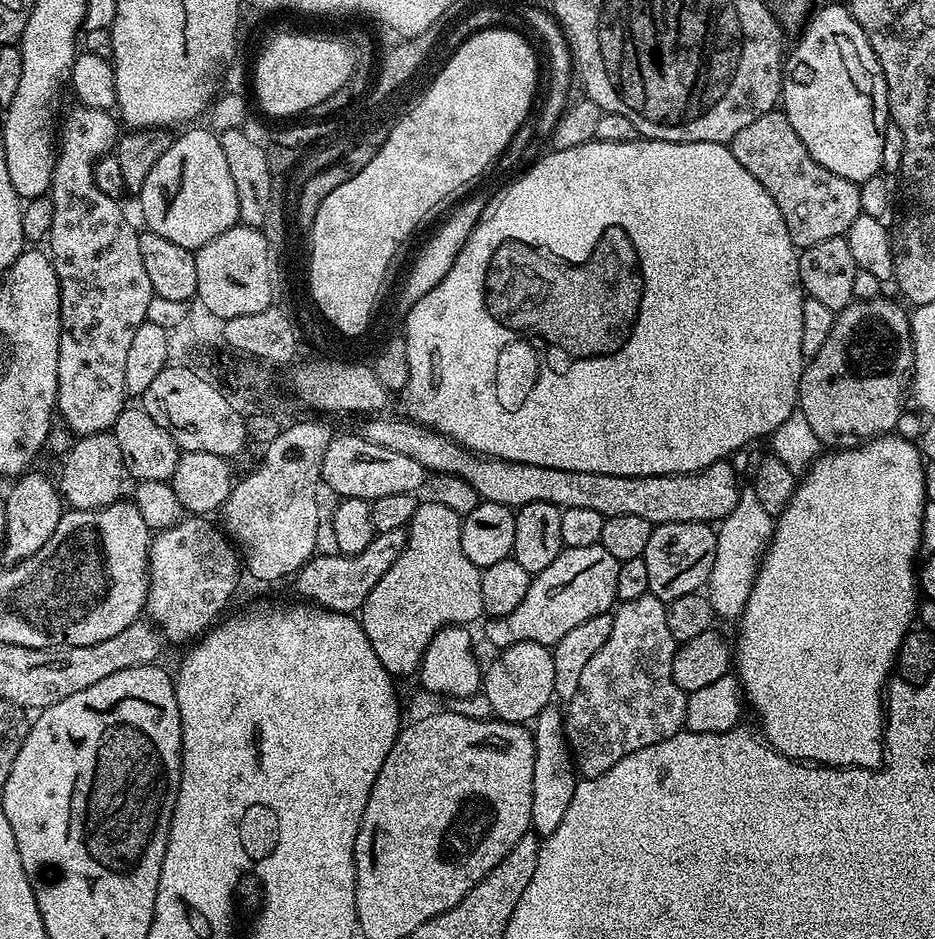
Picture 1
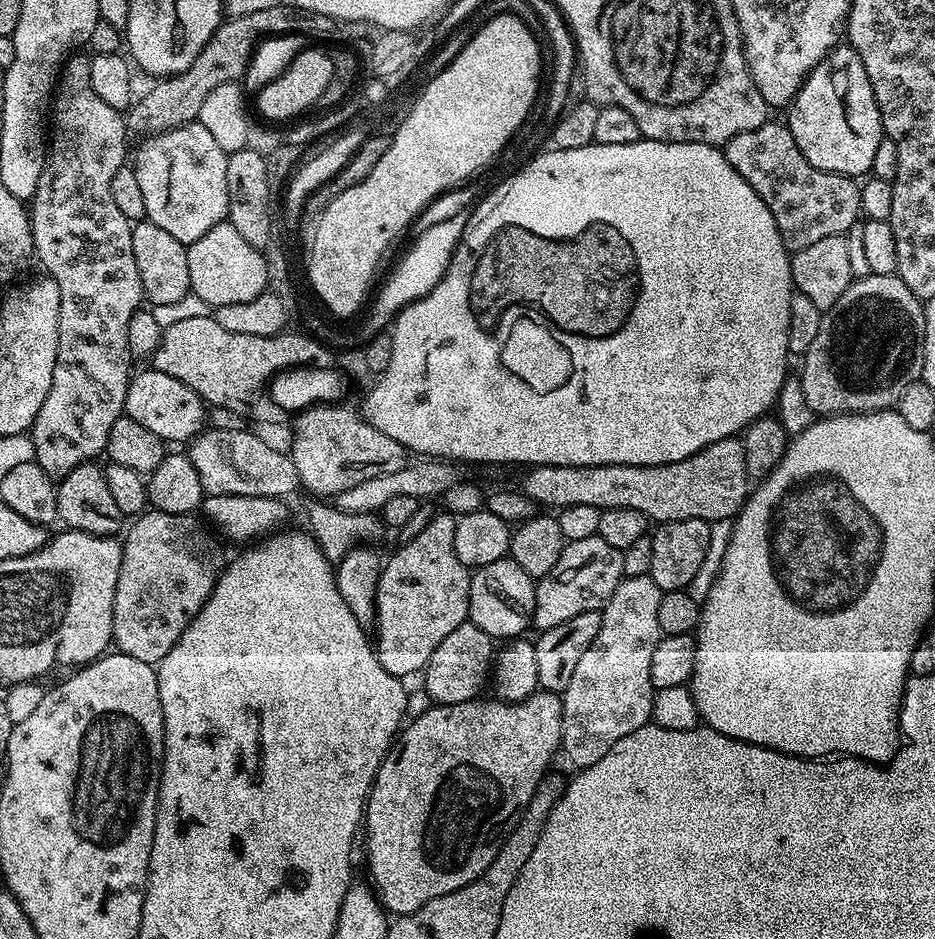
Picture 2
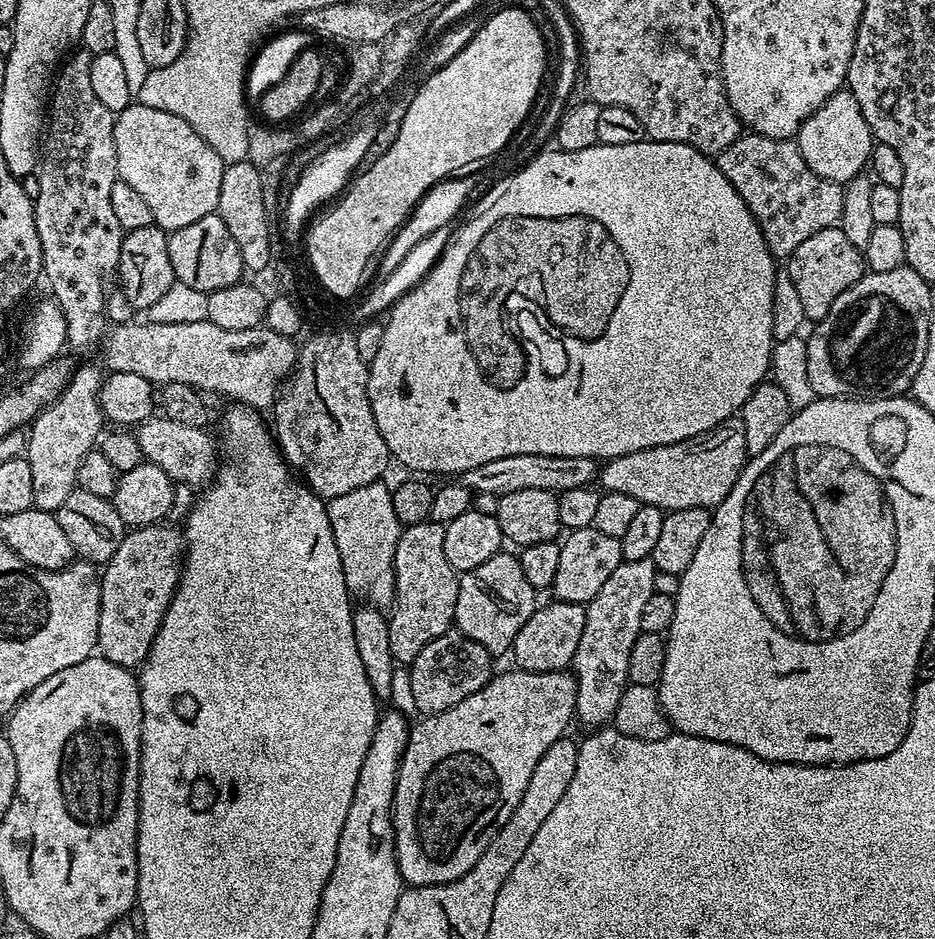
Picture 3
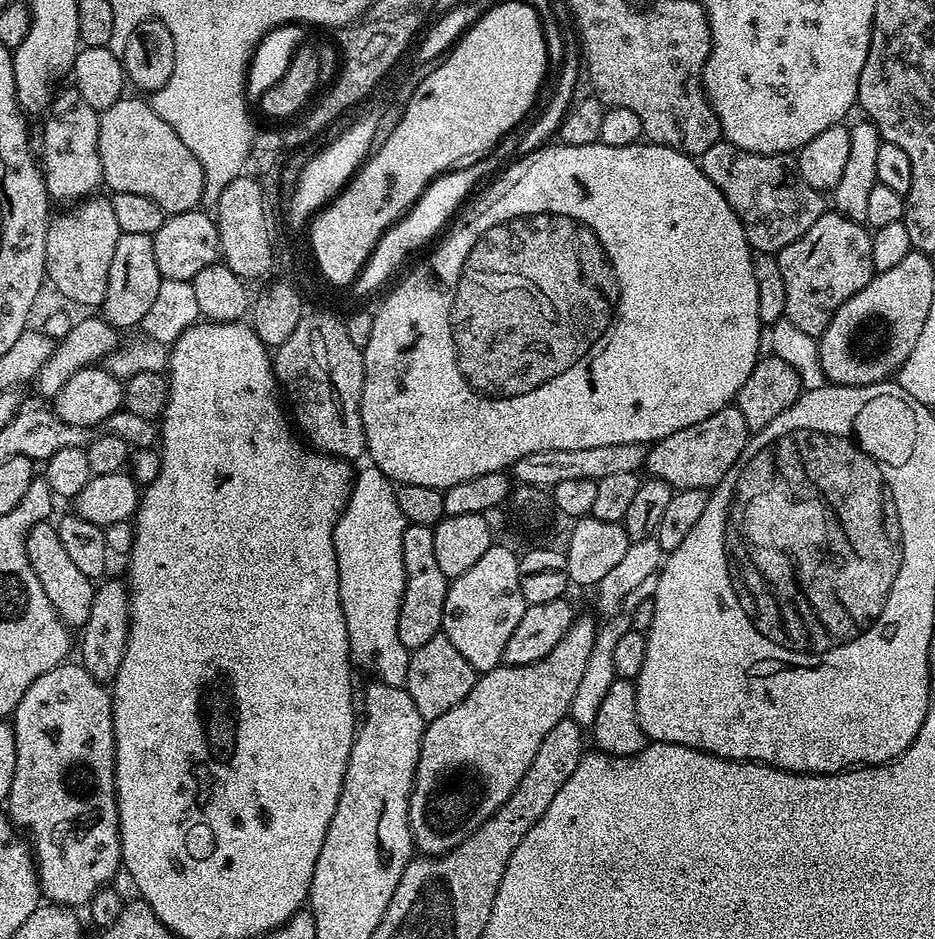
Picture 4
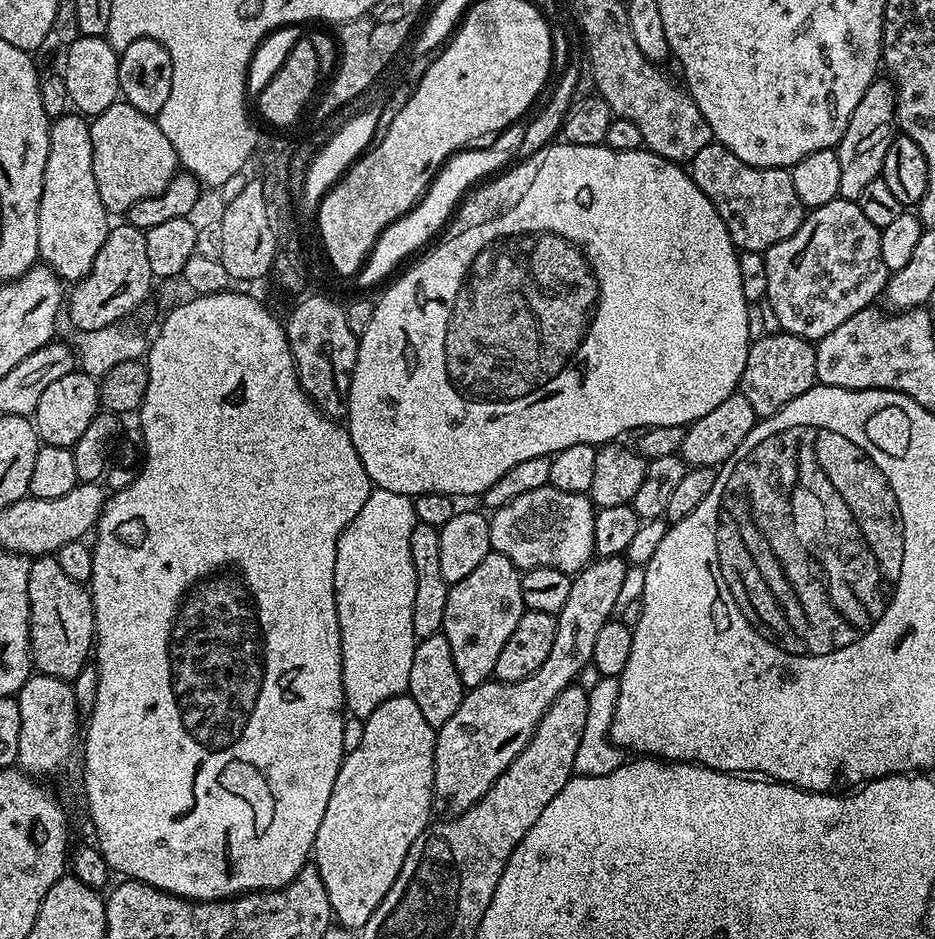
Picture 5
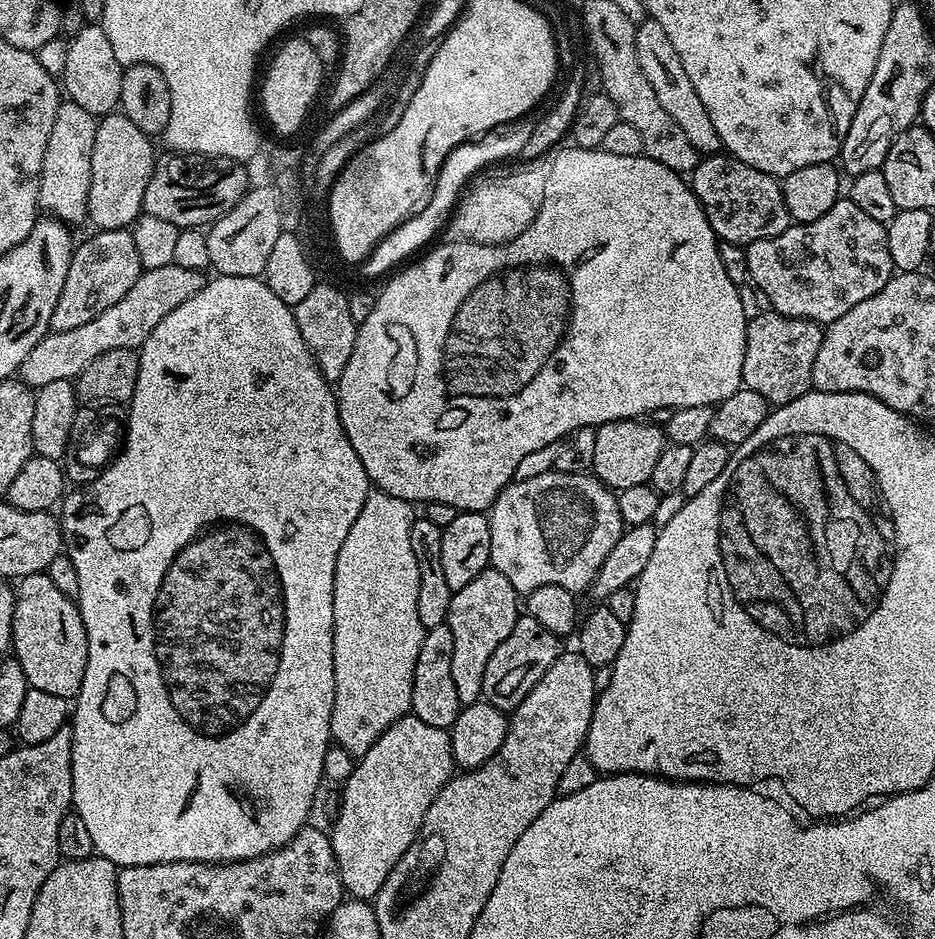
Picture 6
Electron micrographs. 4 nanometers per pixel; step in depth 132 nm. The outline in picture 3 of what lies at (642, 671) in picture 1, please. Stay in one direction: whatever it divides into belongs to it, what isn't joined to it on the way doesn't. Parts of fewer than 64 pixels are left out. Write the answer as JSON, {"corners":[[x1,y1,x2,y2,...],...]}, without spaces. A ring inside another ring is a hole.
{"corners":[[651,557,621,561,584,609,586,630,570,665,576,678,576,716,584,724,604,726,616,715,629,683,630,654,641,633,643,607,655,592,656,574]]}

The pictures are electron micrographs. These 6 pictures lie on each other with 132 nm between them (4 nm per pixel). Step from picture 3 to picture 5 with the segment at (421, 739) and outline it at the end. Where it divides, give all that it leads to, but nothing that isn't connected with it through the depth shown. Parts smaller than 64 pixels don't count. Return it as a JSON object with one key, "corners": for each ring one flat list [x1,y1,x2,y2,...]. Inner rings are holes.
{"corners":[[601,556,599,558,593,559,592,563,587,564,586,567,584,567,580,572,575,573,575,575,572,576,572,585,570,586,570,595,566,597,566,606,562,606,562,610,556,616,556,633,554,634,554,646,550,650,550,658,546,658,546,662,542,662,542,666,538,666,538,670,534,670,534,674,530,674,530,678,522,678,522,682,506,682,505,684,501,682,501,680,493,678,489,680,488,683,483,684,482,686,478,686,477,688,470,688,465,691,464,697,462,698,462,706,458,706,458,710,454,710,454,715,450,717,450,722,446,722,445,724,443,724,442,727,439,728,436,733,436,749,434,750,434,790,432,791,432,795,434,797,435,803,439,805,439,807,441,804,441,806,444,807,446,811,448,811,445,813,459,814,465,812,466,810,470,810,470,806,474,806,476,803,479,802,479,800,483,798,483,796,487,794,488,791,490,791,490,789,494,786,494,782,496,781,496,779,498,779,499,776,501,776,506,770,506,766,510,766,510,762,514,762,514,758,518,758,518,754,522,754,522,750,530,742,530,738,534,734,534,730,538,726,538,722,546,714,546,710,554,702,554,698,558,698,558,694,562,694,562,690,566,690,570,685,573,684,573,682,577,679,577,676,584,667,591,665,592,655,594,654,594,642,597,640,597,635,599,632,601,632,603,624,607,622,607,620,613,619,614,613,617,611,616,603,618,602,618,594,621,593,622,582,625,581,626,572,629,568,629,565,630,564,628,560,625,559,624,556]]}

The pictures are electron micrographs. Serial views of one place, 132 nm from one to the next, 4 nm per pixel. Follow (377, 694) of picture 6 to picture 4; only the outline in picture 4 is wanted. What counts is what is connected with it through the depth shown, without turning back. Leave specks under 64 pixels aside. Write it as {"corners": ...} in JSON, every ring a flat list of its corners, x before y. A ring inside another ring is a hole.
{"corners":[[375,466,367,467,355,473,348,505,334,526,334,550,338,558,338,594,342,602,342,614,346,618,346,634,353,661,359,667,361,664,362,667,369,668,376,675,373,677,381,684,403,686,410,655,410,649,402,646,402,638,398,636,398,614,406,586,406,570,402,562,402,534,406,521,398,506,393,481]]}

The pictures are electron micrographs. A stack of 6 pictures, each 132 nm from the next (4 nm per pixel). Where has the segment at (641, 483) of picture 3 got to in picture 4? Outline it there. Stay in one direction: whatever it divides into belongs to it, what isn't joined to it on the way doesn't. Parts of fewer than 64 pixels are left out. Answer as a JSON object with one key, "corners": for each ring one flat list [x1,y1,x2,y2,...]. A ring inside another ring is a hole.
{"corners":[[735,406,723,408,718,414,710,414,710,418,702,418,702,422,694,422,694,426,674,430,674,434,655,441,646,452,647,475,666,482,674,490,711,490,726,478,730,466,738,462,749,435,742,410]]}

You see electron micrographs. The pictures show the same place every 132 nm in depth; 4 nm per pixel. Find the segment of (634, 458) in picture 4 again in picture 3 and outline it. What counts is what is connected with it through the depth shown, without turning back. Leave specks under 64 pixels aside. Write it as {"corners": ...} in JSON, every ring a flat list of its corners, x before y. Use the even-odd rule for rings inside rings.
{"corners":[[510,454,510,458,494,458,483,466,462,473,462,482,473,494,497,498,521,489,541,489,554,493,589,486,597,479,598,460,595,456,555,456,554,454]]}

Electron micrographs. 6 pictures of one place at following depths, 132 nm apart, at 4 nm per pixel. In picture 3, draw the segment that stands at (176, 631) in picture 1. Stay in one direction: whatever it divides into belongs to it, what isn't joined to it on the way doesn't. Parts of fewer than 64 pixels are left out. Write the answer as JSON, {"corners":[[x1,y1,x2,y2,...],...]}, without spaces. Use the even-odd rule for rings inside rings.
{"corners":[[150,524,125,533,118,550,111,556,100,574,97,651,108,661,129,670,139,667,147,659,162,618,180,581,184,553,183,535,177,529,175,531,166,525]]}

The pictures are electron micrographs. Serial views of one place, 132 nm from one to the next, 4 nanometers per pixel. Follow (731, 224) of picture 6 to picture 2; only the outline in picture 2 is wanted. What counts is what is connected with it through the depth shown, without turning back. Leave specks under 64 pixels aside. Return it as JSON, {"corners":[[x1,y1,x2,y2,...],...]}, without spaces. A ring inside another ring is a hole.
{"corners":[[769,122,758,126,758,130,746,130,746,134,730,138,723,145,722,151,730,166,734,166,734,170,738,170,738,174,742,174,742,178,746,178,750,186,754,186,754,194,758,194,758,198,766,202,770,214,774,214,774,222,789,253,806,250,806,246,811,246,822,238,844,236,861,219,860,184,853,177,823,172,810,166,810,162,806,162,806,158,798,150,798,142,794,142,787,123]]}

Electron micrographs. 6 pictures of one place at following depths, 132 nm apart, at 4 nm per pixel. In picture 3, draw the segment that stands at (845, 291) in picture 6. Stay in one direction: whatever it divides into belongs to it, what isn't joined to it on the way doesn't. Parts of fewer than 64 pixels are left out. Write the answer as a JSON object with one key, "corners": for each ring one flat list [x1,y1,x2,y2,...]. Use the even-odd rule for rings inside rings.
{"corners":[[837,226,810,234,810,238,806,238,806,242,802,242,802,246,787,257,786,271,790,274,790,282,794,282,798,290,805,321,815,322,830,314,830,306,834,306,834,298,838,298,838,294,861,280,866,265,862,249,854,246,854,242,850,242,850,238,846,238,843,230]]}

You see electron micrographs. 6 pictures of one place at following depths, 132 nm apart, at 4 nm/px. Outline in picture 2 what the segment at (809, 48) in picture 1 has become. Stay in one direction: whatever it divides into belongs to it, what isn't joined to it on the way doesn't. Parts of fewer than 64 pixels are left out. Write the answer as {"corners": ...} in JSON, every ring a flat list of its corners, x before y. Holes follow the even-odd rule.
{"corners":[[852,47,833,48,804,80,786,112,794,142,798,142,798,150,810,166,853,178,871,173,878,142,885,139,884,127,870,78,862,66,862,58,858,58]]}

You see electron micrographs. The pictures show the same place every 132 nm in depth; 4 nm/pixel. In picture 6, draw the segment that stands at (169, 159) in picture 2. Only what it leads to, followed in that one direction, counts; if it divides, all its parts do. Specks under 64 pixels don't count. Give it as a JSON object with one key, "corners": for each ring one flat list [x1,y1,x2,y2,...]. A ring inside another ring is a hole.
{"corners":[[122,114,99,117,94,134,94,154,90,154,90,194,88,220,93,229,127,229,141,215,146,194,146,182,156,169,158,152,152,149,153,137,148,136,130,118]]}

